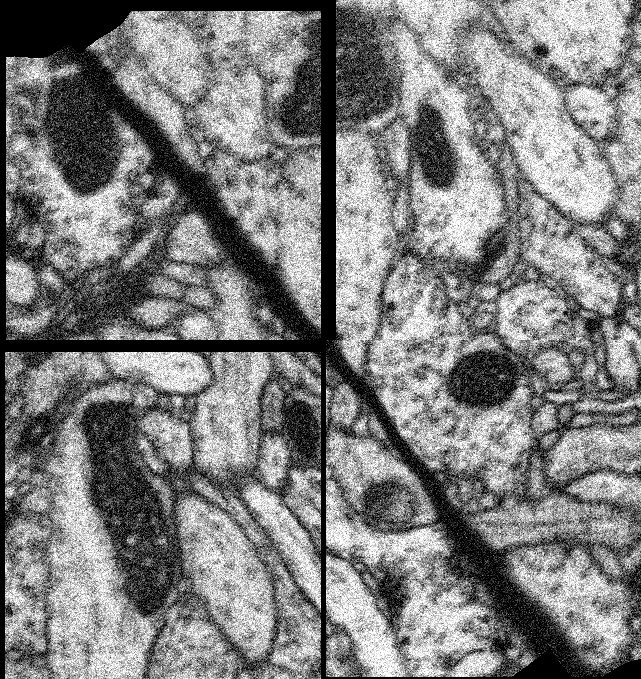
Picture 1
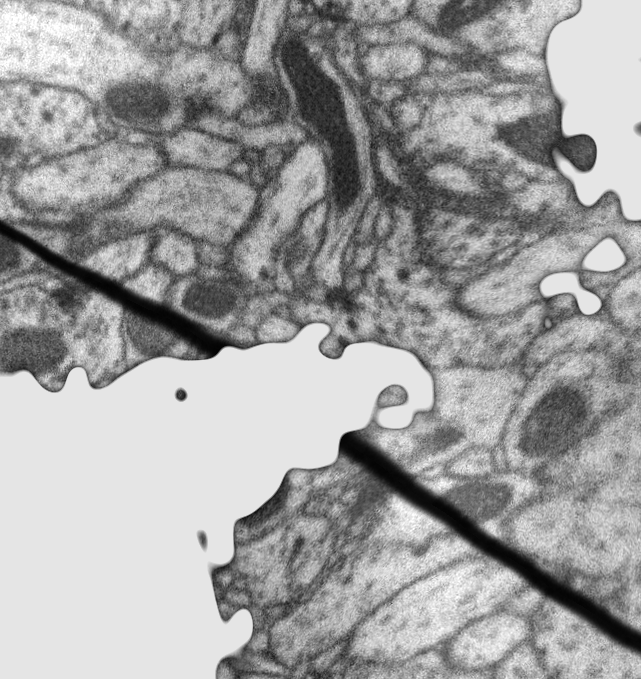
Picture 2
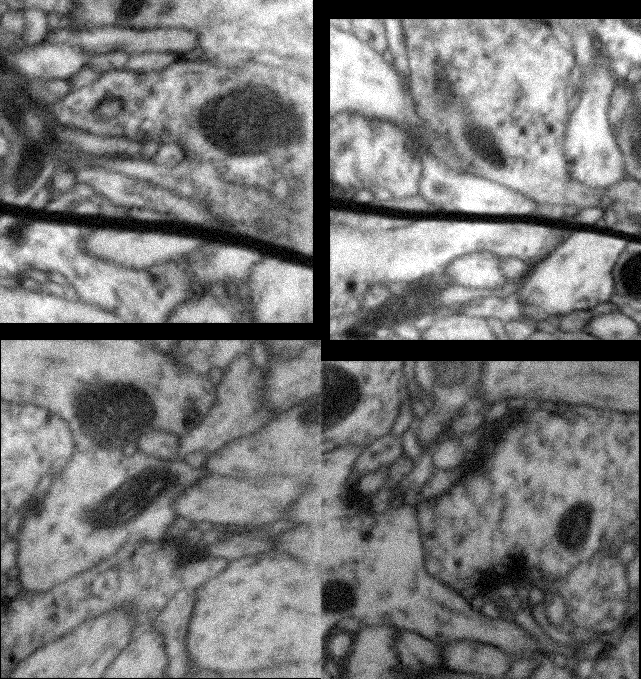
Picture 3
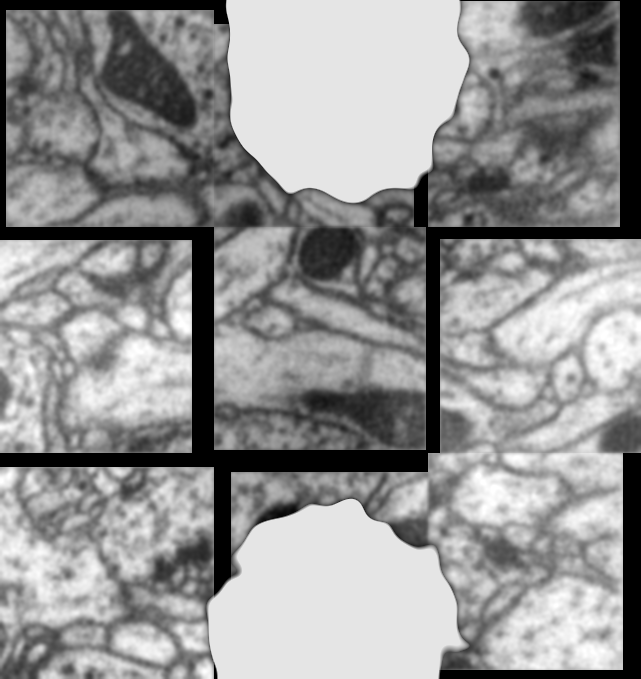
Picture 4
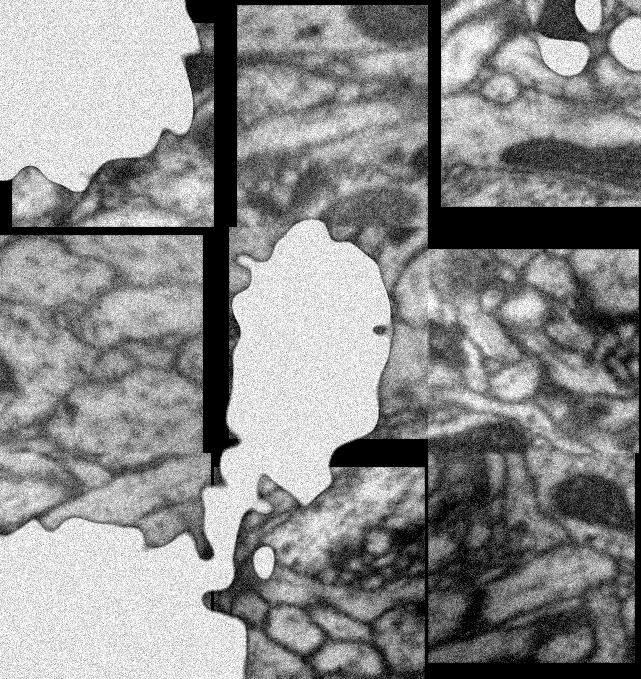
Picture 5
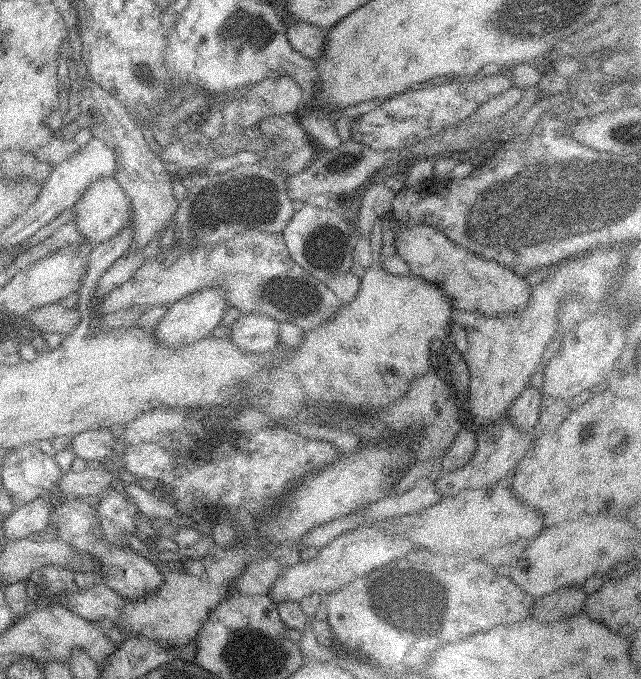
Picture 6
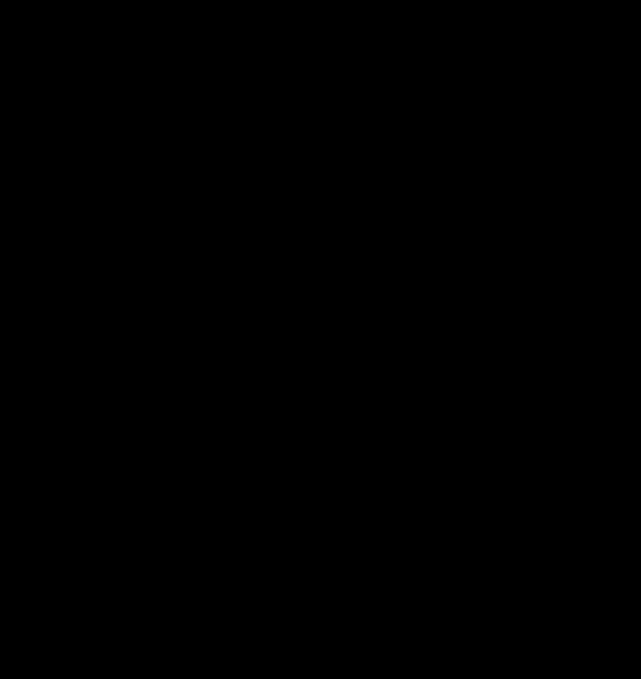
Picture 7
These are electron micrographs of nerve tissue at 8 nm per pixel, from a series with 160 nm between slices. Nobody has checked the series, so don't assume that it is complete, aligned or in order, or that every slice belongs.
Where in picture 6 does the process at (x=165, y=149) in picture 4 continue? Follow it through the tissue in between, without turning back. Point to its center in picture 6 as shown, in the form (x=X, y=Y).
(x=68, y=182)

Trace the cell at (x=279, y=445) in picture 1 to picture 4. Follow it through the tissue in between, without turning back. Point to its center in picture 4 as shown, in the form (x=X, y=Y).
(x=118, y=259)

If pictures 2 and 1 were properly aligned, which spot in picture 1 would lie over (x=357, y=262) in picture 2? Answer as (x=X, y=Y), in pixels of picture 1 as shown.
(x=245, y=296)

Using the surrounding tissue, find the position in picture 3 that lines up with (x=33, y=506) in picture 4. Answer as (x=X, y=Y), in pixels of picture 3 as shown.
(x=347, y=503)

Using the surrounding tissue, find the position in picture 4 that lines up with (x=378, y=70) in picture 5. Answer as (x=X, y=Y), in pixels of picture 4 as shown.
(x=519, y=72)

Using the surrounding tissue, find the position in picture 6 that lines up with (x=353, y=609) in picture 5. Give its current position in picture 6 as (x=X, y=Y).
(x=182, y=598)

